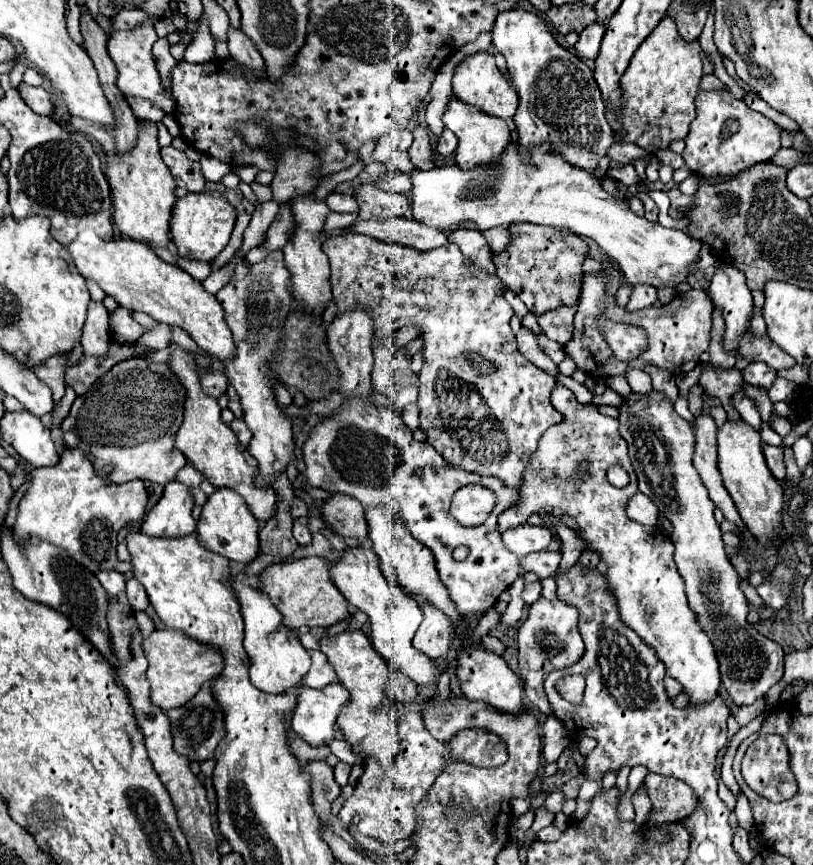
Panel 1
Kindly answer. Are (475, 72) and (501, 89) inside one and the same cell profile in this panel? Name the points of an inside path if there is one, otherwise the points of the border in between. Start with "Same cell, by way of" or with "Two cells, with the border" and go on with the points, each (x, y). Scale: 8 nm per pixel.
Same cell, by way of (478, 80), (501, 87)

